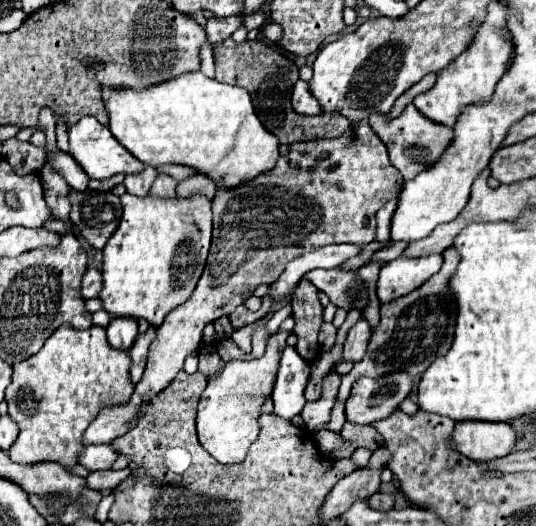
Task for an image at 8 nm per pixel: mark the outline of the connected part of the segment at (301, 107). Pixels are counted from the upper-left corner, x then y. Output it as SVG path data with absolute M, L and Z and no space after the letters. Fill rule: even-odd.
M300 79L294 83L294 89L292 89L292 107L300 115L320 115L322 113L312 93L308 93L308 83Z

